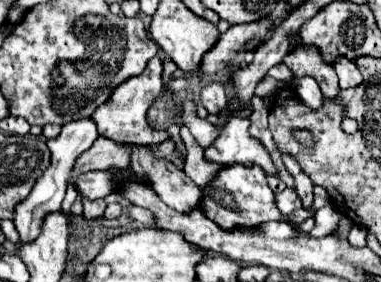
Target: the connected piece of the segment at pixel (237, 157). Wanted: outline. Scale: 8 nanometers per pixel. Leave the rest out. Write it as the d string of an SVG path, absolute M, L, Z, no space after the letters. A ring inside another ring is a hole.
M234 115L230 117L222 131L220 137L204 151L204 157L214 163L230 165L230 163L240 163L240 165L258 165L266 175L278 177L278 169L266 151L266 147L250 135L250 119Z

